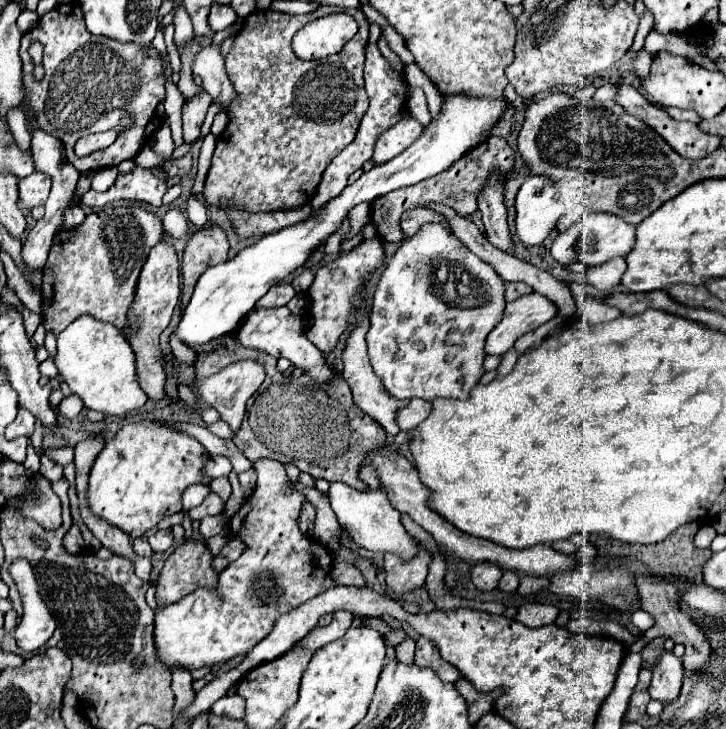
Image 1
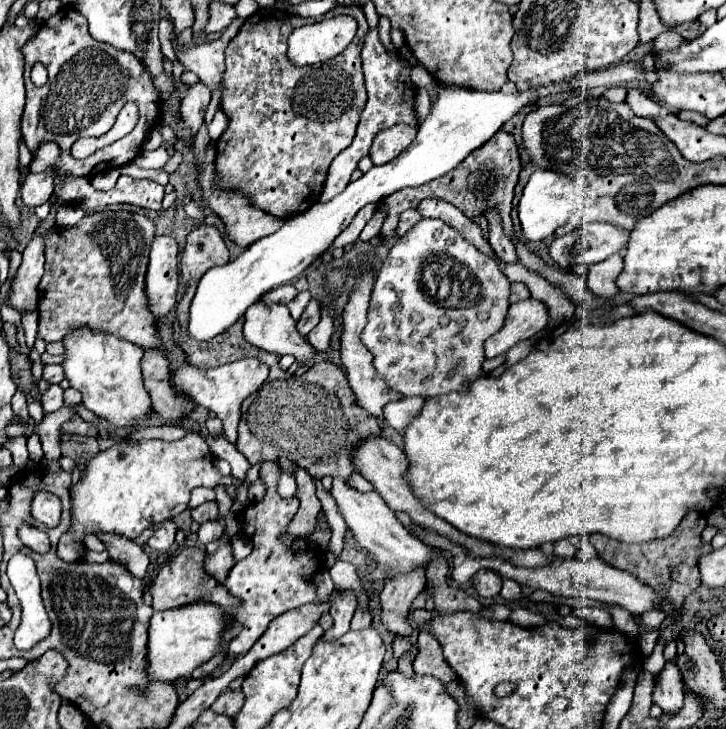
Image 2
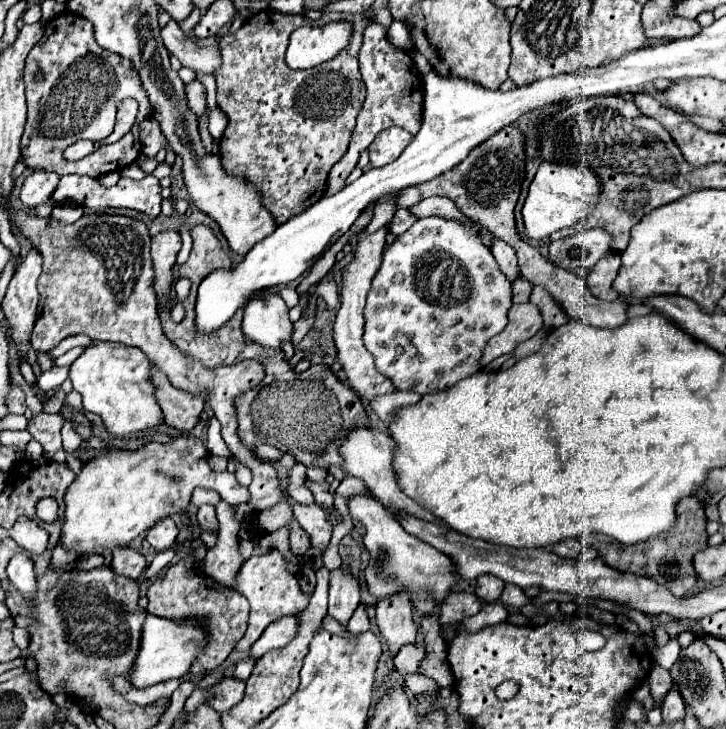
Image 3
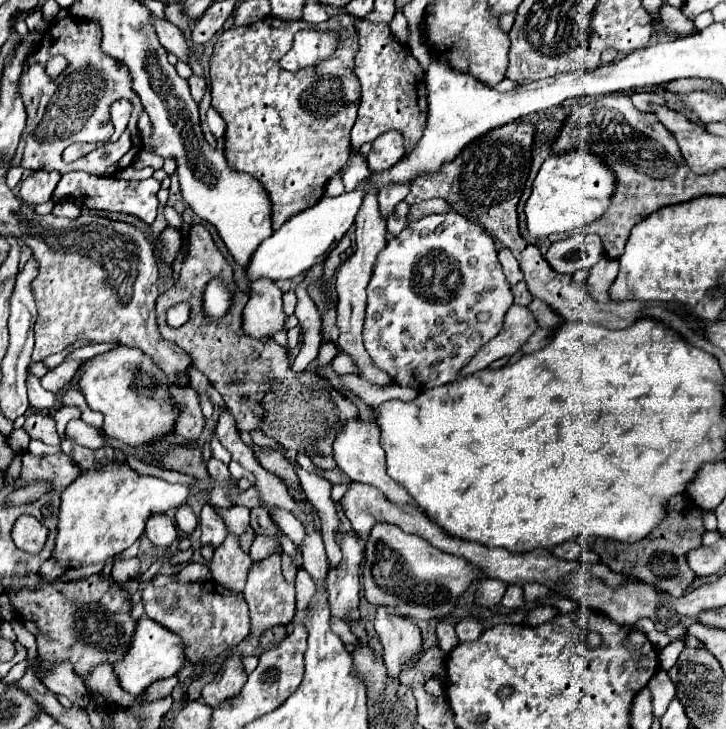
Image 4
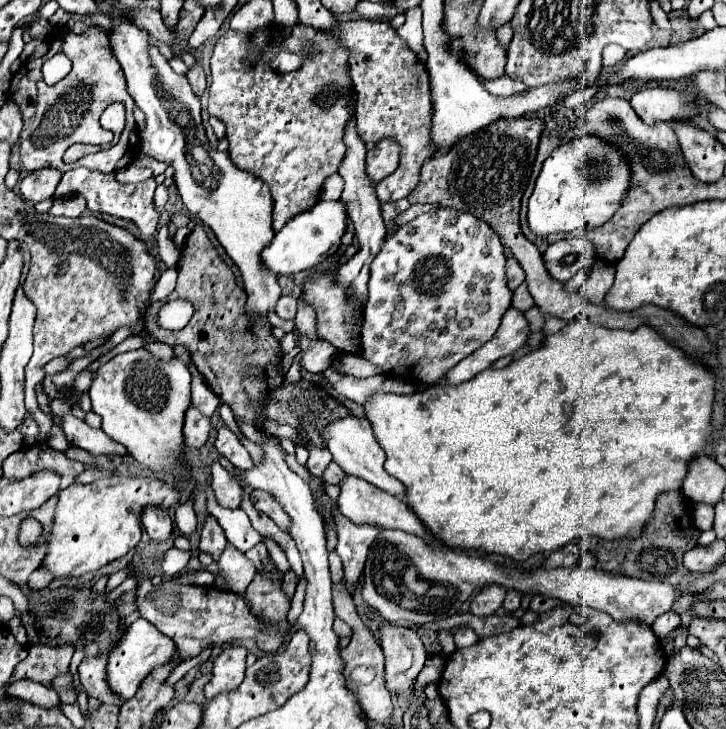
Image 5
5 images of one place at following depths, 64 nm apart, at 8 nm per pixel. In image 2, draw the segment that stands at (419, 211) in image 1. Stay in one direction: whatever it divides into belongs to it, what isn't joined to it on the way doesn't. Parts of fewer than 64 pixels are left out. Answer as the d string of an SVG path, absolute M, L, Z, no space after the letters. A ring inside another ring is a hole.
M404 210L402 214L400 214L400 222L398 222L398 228L396 228L396 234L398 236L402 236L404 232L408 232L418 220L420 220L422 216L416 212L416 210Z

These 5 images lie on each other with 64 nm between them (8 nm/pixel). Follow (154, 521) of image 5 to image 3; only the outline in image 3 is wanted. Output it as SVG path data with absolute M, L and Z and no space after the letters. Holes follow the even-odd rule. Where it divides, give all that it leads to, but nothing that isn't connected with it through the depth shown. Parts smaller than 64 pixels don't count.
M162 518L154 526L150 526L146 540L156 550L168 550L174 544L176 536L178 536L178 526L174 524L174 520L172 518Z

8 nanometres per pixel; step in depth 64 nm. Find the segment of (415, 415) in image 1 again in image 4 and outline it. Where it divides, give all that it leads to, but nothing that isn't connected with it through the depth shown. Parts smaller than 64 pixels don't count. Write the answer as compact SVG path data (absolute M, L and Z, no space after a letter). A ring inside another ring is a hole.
M340 376L342 388L350 390L354 396L358 396L364 404L370 408L376 408L382 400L414 400L418 392L408 386L400 386L396 382L390 382L388 386L380 386L372 380L360 378L360 376Z

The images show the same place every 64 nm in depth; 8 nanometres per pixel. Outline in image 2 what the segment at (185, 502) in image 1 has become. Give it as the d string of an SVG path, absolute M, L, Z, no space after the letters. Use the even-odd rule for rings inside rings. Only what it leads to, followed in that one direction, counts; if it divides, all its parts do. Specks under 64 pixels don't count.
M196 488L194 492L192 492L192 498L190 498L190 508L196 508L196 506L200 506L200 504L204 504L204 502L210 502L210 500L214 500L216 498L216 492L214 490L206 490L206 488Z

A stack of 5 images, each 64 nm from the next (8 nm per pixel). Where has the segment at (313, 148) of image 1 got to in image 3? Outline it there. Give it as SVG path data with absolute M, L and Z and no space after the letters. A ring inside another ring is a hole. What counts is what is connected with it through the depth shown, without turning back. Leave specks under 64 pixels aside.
M268 8L268 10L252 16L250 20L246 20L242 24L242 28L238 28L236 32L224 34L220 38L220 42L218 42L220 54L222 54L222 64L220 64L218 72L214 72L214 78L216 78L216 100L218 100L218 108L228 116L228 126L224 130L222 142L220 142L222 164L224 164L226 172L236 174L236 176L246 176L250 182L254 182L260 188L260 192L262 192L262 204L272 212L276 226L280 226L286 220L290 220L290 216L296 216L296 214L304 212L306 208L310 208L312 204L316 204L326 194L324 188L326 188L328 172L348 152L348 142L350 142L352 130L356 126L356 116L358 116L358 112L362 108L362 100L366 96L366 88L364 88L362 78L360 78L360 72L358 72L358 50L360 50L362 32L364 32L368 20L364 16L360 16L360 14L340 14L340 16L336 16L336 20L348 20L348 22L354 24L354 34L350 36L348 46L338 56L334 56L334 60L328 60L326 64L316 66L314 72L310 72L310 70L290 70L290 68L286 68L286 62L284 62L284 54L286 54L286 48L288 48L288 32L294 32L296 28L304 26L304 18L306 16L288 16L288 14L280 14L280 12L274 12L274 10Z

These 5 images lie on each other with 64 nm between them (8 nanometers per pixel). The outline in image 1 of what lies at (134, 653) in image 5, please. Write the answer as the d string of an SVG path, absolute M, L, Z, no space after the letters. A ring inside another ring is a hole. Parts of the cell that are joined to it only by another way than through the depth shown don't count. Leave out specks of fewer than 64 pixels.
M258 460L254 464L256 474L258 474L258 484L254 494L248 498L248 502L232 516L230 526L232 534L238 536L244 544L246 550L244 554L232 562L218 578L218 588L208 590L208 588L198 588L178 604L164 606L162 610L156 612L154 618L154 646L156 654L162 666L166 666L170 672L176 668L184 670L196 670L202 666L214 666L220 662L226 662L234 656L244 656L248 654L274 626L274 620L290 610L306 602L308 598L318 596L320 592L328 590L334 586L330 578L330 564L332 556L330 552L318 544L316 540L304 536L296 524L304 494L292 492L290 496L282 494L282 488L290 482L284 470L284 464L278 460Z

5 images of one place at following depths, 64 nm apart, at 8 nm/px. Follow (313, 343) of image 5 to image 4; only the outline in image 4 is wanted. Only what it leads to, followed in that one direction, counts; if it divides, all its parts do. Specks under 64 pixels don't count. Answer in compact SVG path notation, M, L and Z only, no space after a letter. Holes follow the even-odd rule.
M322 342L320 344L320 350L318 350L318 356L316 356L316 368L322 368L326 364L330 364L333 358L338 354L336 346L330 344L330 342Z

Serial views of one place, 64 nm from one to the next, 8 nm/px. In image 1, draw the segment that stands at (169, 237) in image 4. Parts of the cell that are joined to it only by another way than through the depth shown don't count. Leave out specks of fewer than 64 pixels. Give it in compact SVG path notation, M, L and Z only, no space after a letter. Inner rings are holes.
M158 242L142 268L142 276L138 280L136 288L136 300L130 308L130 322L138 324L138 330L128 336L136 356L138 356L138 382L140 388L148 394L152 402L160 402L166 396L166 370L164 370L164 356L158 344L160 332L168 326L172 312L180 298L180 260L176 256L176 250L168 242Z

